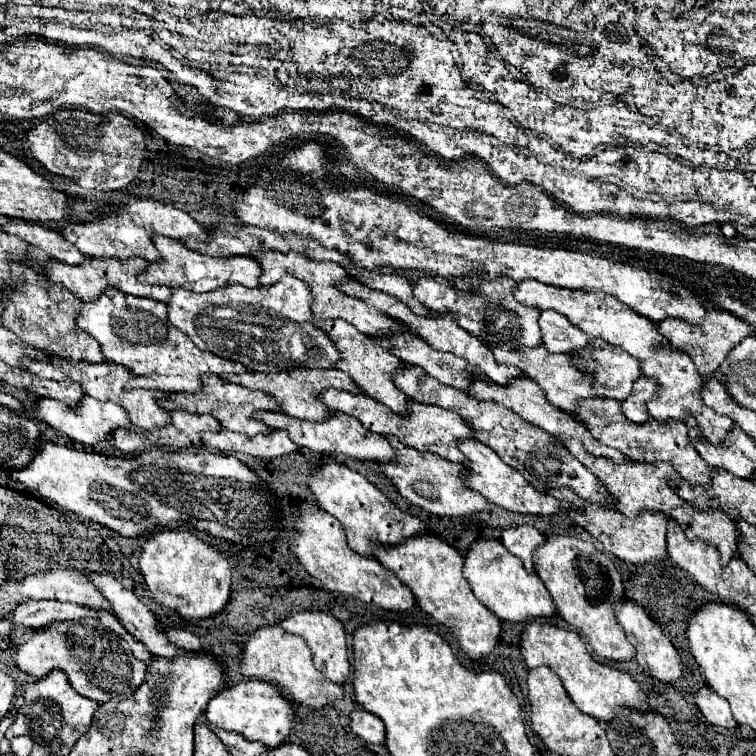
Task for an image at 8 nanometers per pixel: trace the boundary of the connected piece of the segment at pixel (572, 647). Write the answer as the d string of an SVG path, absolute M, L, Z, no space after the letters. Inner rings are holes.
M533 621L525 627L521 635L521 651L527 667L533 669L533 667L545 665L551 671L555 671L557 677L563 681L571 701L577 705L577 709L585 715L599 719L601 723L611 721L615 709L619 707L637 709L639 713L651 711L649 699L641 691L639 683L629 673L595 661L591 653L585 649L585 643L577 631L569 631L569 629L551 625L547 621Z

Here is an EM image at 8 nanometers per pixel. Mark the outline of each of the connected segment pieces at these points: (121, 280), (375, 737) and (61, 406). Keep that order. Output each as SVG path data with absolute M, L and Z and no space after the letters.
M133 257L129 261L119 261L119 259L87 259L83 265L65 265L59 261L49 261L43 265L47 277L63 287L67 287L75 297L79 297L85 303L95 301L101 293L105 293L105 289L119 289L125 295L135 295L135 297L153 297L159 299L163 303L169 303L171 297L171 287L149 287L139 283L137 275L143 273L147 269L147 261L141 257Z
M359 709L351 713L351 731L371 745L385 745L385 725L369 711Z
M83 397L81 403L77 407L69 407L67 403L63 401L55 401L55 399L41 399L37 409L35 409L35 415L43 421L47 421L51 427L59 429L61 433L65 433L67 437L71 437L73 441L79 441L83 445L97 445L97 443L111 443L113 441L113 429L129 429L131 427L131 421L129 421L129 415L125 413L125 409L121 405L115 405L111 401L107 403L101 403L93 397Z

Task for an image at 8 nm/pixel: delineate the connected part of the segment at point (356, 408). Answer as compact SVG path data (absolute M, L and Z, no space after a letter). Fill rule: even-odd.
M327 389L321 393L321 399L325 405L329 405L331 411L343 411L347 415L357 417L367 429L379 433L379 435L395 435L397 439L401 439L405 445L411 445L419 451L433 451L437 455L441 455L443 459L461 463L461 465L469 465L467 457L461 453L461 449L457 449L457 441L465 441L465 439L475 439L473 431L469 427L465 427L463 417L457 417L457 413L453 411L445 411L437 405L421 405L417 401L409 403L409 415L397 415L391 409L385 409L385 405L381 405L379 401L373 401L373 397L365 397L365 395L353 395L347 391L337 391L337 389Z

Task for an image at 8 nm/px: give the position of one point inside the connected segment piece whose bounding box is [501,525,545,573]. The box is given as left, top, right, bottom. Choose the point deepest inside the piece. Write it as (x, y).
(522, 541)

